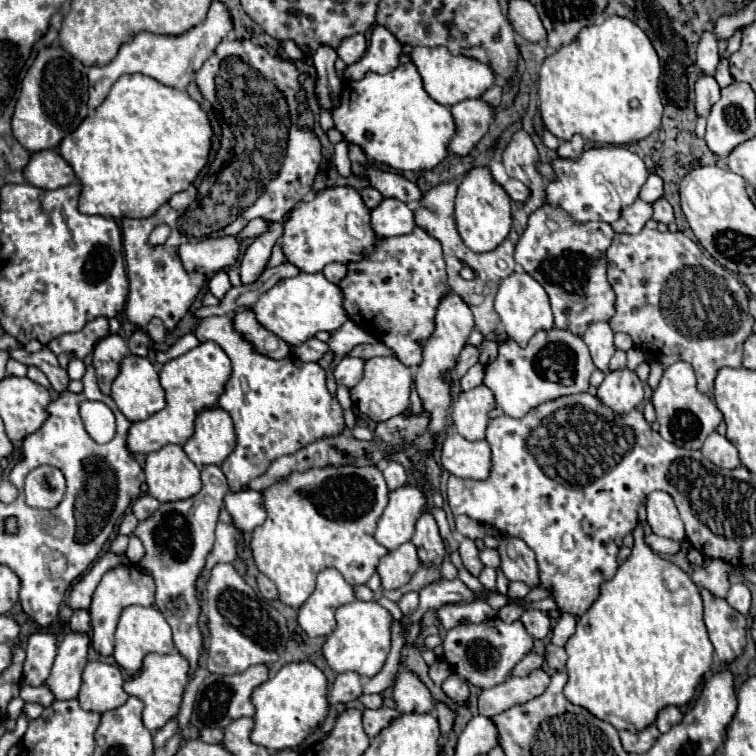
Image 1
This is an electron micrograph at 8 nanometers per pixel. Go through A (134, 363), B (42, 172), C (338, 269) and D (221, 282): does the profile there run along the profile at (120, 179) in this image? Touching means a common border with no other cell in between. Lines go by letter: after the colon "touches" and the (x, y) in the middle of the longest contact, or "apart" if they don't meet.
A: apart
B: touches (68, 163)
C: apart
D: apart

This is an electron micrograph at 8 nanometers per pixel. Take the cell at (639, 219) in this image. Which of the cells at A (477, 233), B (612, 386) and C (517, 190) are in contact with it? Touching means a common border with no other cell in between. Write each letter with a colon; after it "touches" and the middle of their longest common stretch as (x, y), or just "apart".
A: apart
B: apart
C: apart

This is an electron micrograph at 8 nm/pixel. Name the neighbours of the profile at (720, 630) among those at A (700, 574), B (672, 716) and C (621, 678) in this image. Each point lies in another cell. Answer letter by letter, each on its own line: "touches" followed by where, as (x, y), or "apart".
A: touches (712, 594)
B: apart
C: touches (705, 625)

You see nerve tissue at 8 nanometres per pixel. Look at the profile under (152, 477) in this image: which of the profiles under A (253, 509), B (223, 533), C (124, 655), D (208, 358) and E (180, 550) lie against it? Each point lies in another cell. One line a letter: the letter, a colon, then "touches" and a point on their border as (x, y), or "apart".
A: apart
B: apart
C: apart
D: touches (164, 446)
E: touches (190, 496)

